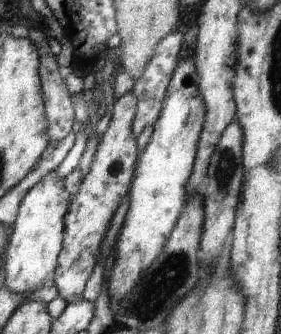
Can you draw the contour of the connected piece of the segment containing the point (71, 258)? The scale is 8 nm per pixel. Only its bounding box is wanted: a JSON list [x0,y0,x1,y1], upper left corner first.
[51,91,138,304]

